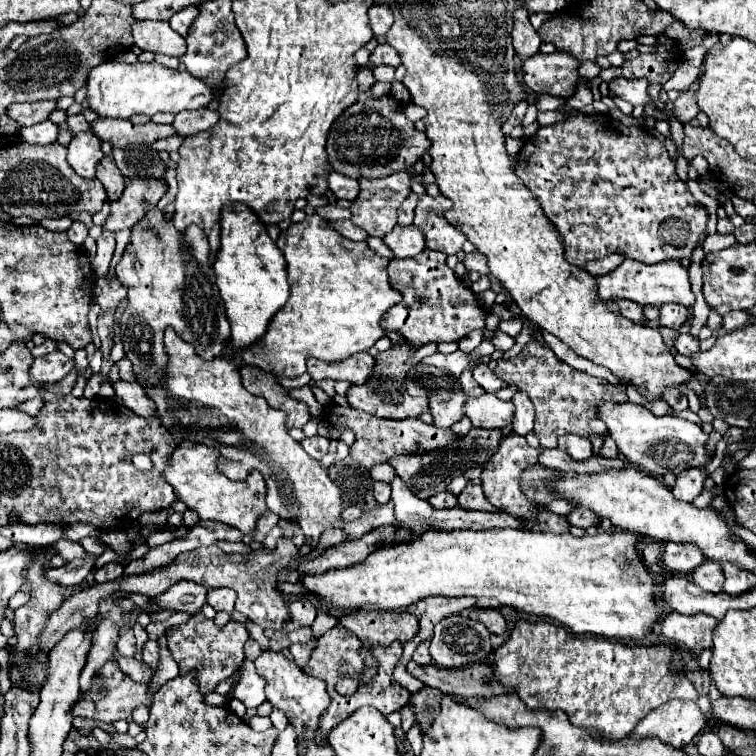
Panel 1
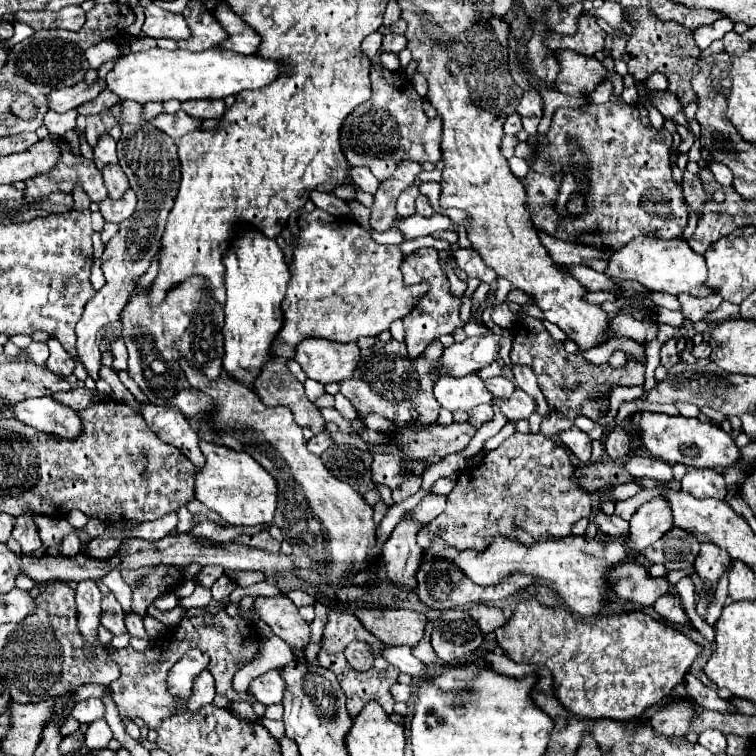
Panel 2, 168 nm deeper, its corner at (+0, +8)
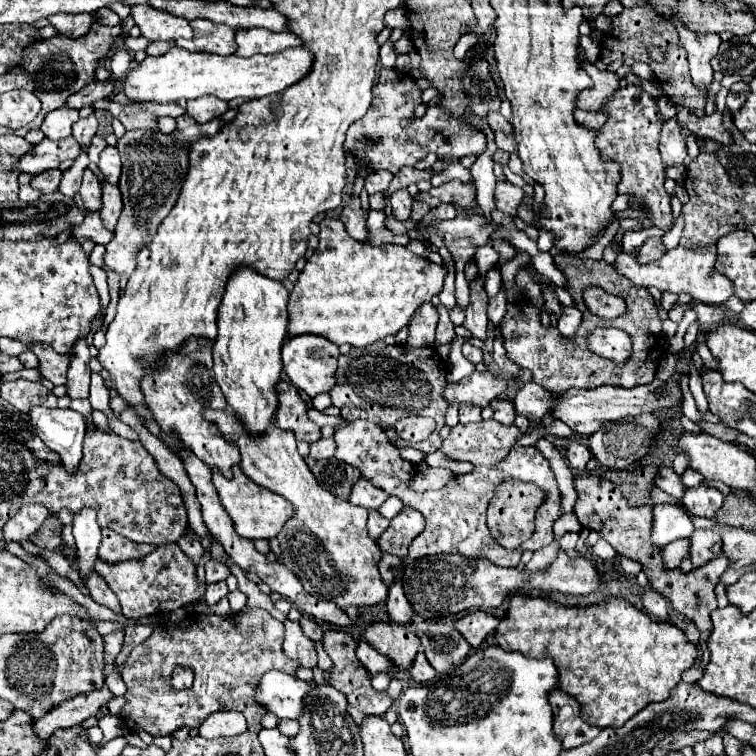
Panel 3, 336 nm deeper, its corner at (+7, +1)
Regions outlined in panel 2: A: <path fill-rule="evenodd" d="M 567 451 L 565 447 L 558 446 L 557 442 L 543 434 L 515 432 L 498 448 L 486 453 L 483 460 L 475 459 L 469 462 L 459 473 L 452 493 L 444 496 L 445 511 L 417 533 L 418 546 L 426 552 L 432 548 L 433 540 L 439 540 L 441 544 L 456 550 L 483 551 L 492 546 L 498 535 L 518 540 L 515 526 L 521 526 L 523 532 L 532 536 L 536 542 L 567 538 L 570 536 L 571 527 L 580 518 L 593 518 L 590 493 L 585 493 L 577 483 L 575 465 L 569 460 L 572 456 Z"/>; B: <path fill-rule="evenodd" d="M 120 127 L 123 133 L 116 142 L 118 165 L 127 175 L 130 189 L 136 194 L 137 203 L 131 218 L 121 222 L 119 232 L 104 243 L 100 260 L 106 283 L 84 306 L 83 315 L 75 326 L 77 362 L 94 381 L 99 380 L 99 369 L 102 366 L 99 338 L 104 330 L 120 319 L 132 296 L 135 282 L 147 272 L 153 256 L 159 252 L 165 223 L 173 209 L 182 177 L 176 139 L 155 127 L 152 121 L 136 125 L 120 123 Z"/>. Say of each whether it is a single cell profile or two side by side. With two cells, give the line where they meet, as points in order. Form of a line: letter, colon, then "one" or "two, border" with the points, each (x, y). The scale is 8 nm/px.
A: one
B: one

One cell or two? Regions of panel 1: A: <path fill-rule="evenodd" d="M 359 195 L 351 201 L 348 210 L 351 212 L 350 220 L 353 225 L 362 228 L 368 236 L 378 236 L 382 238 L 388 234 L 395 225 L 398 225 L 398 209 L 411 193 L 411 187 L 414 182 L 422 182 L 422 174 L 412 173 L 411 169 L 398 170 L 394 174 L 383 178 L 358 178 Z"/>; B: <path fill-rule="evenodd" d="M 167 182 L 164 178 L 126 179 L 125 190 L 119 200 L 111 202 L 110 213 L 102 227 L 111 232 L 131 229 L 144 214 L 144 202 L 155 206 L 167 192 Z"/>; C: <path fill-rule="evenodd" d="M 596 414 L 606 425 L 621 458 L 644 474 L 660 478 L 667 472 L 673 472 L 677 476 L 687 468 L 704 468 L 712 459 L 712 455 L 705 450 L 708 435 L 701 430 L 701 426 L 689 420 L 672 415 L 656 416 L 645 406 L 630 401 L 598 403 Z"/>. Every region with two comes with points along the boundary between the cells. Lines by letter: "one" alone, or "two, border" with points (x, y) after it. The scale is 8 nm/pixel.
A: one
B: one
C: one

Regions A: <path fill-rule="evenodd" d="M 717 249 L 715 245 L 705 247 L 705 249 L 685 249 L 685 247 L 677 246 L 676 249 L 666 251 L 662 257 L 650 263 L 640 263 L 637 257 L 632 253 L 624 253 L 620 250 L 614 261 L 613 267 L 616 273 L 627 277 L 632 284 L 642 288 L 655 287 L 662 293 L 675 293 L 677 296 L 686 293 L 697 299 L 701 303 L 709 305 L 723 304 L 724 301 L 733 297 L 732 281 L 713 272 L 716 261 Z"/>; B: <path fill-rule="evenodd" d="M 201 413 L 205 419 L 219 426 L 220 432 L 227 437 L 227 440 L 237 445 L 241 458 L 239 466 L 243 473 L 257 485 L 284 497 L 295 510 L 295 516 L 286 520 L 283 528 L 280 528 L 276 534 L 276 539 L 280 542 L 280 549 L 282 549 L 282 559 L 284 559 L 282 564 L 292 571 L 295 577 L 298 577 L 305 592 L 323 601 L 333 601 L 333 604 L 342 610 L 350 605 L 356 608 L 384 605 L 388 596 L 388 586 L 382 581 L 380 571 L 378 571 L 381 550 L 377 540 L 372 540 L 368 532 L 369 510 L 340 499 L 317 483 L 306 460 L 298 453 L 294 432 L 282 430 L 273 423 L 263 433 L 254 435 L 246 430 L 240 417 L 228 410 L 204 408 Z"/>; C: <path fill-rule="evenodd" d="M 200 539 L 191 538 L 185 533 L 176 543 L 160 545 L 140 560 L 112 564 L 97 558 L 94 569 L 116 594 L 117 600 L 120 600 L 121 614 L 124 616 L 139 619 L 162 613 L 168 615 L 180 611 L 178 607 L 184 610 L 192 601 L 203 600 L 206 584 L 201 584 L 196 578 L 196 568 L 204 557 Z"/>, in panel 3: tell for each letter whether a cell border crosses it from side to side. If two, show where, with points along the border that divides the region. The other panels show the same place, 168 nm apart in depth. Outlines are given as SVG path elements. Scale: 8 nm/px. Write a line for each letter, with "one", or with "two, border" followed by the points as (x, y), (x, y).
A: one
B: one
C: two, border (176, 542), (185, 555), (196, 567)

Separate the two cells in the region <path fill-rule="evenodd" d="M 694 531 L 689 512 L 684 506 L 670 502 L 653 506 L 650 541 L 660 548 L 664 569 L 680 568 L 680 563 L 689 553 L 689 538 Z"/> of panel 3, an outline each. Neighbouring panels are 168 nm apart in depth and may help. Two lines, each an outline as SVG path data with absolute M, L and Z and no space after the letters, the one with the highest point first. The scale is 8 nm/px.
M670 502L653 506L653 520L650 529L652 545L661 548L676 539L690 538L694 531L689 512L684 506Z
M689 538L671 541L660 548L661 564L664 569L675 570L680 568L680 563L689 553L691 545Z

